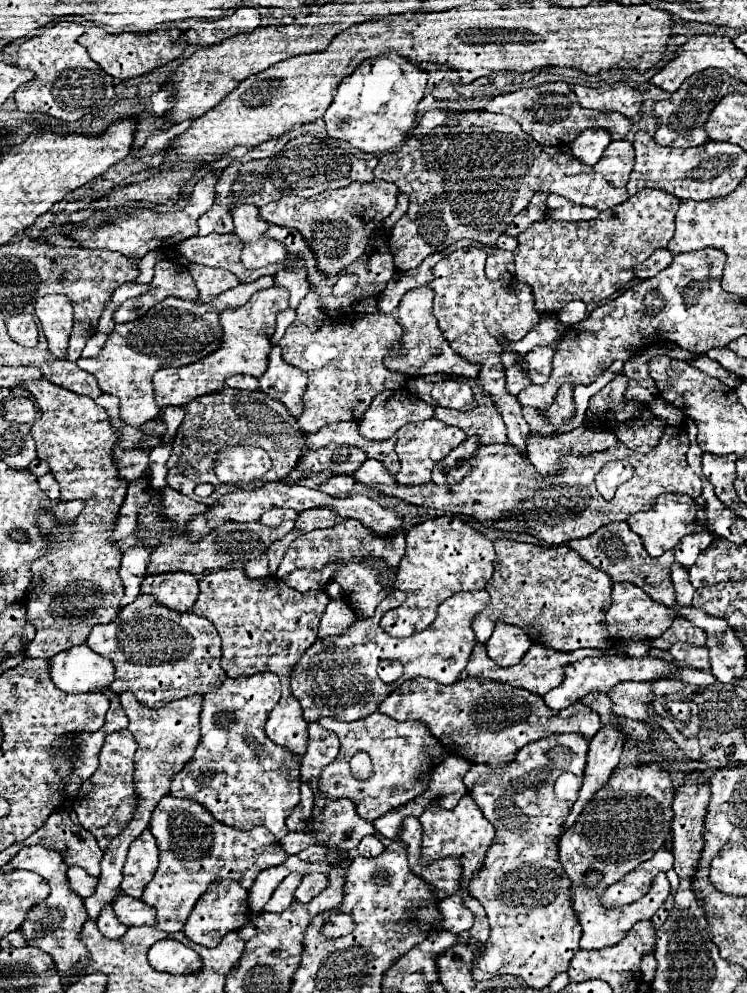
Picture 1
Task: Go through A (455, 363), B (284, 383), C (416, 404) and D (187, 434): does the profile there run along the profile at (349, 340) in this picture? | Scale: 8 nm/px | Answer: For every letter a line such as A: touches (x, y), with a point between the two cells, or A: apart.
A: touches (396, 355)
B: touches (298, 369)
C: touches (376, 395)
D: touches (300, 426)

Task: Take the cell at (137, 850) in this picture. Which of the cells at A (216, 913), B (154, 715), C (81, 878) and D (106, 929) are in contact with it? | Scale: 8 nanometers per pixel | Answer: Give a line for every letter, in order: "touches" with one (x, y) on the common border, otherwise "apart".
A: apart
B: touches (126, 856)
C: apart
D: apart

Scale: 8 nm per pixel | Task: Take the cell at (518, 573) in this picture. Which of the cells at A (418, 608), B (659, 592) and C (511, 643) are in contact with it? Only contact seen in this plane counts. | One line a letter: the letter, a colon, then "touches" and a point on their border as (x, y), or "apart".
A: touches (492, 562)
B: touches (588, 562)
C: touches (511, 624)

